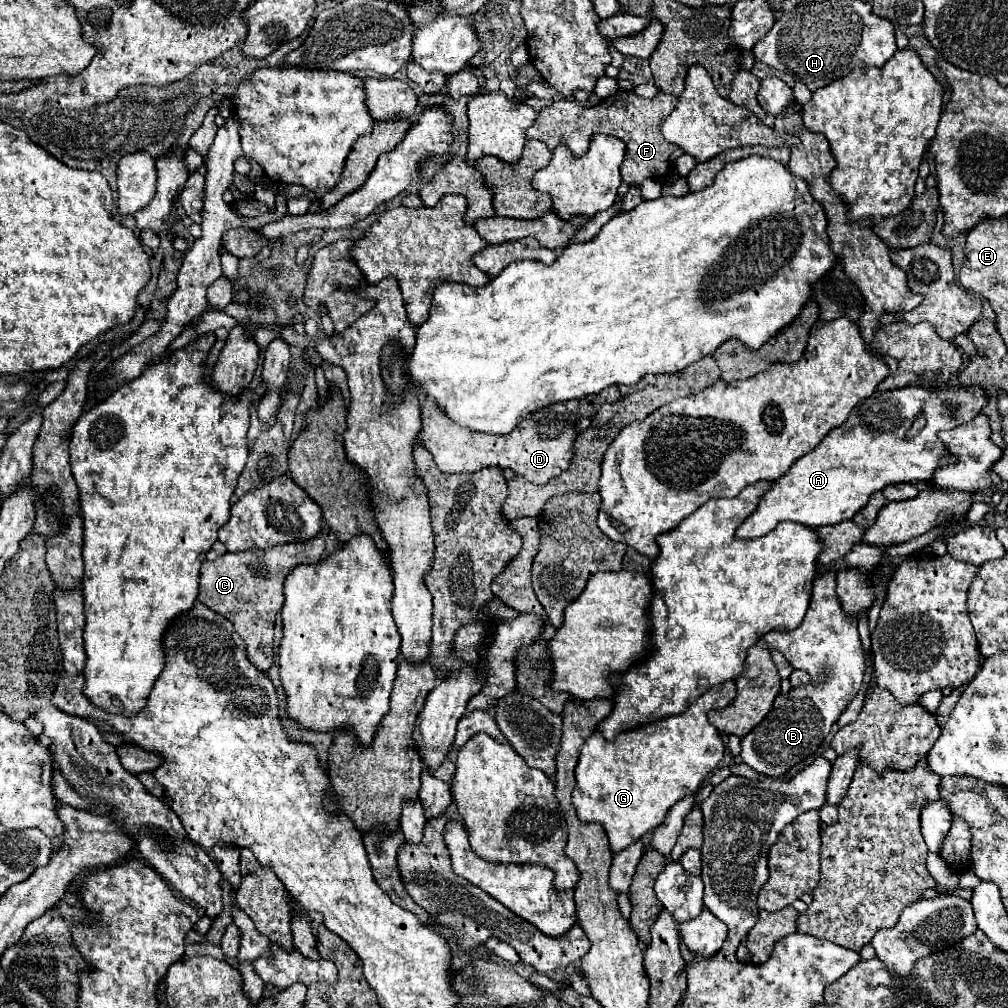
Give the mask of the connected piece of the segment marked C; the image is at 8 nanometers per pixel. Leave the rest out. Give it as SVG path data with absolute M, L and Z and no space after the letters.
M320 536L304 544L286 544L260 552L252 548L248 552L224 554L214 562L204 562L200 572L200 592L198 600L232 620L236 634L246 644L248 660L262 672L272 666L272 638L274 638L274 618L284 602L284 580L298 564L314 564L324 556L324 540Z

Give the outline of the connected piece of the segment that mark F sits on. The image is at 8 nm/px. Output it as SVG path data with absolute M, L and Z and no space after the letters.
M618 90L616 94L602 100L598 106L588 106L588 108L584 108L574 100L564 98L538 112L536 124L528 128L526 138L540 140L550 150L554 150L558 144L564 144L576 158L580 158L588 152L592 134L616 136L626 144L626 156L622 162L622 182L626 182L628 186L640 186L642 180L646 178L666 180L674 176L674 162L670 160L670 156L676 150L676 146L662 136L660 124L670 116L676 104L678 104L676 96L662 94L662 92L658 92L656 98L648 100L648 98L640 98L634 92Z

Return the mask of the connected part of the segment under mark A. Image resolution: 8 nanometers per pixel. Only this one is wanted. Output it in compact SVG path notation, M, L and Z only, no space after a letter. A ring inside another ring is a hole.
M906 386L884 394L876 390L870 398L856 404L848 422L828 432L812 452L804 454L780 480L772 484L772 488L762 496L756 512L736 530L736 536L760 538L784 520L810 528L838 524L850 520L868 504L874 492L890 484L930 482L938 468L956 464L958 460L938 438L938 432L952 430L958 424L972 420L972 416L978 416L986 404L988 398L982 386L966 390L926 390L922 386ZM918 414L924 414L926 426L914 438L906 438L906 432Z

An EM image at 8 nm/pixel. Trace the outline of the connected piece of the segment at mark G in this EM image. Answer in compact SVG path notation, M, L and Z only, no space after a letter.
M728 680L716 688L710 688L704 696L700 696L694 704L686 708L686 712L678 716L666 716L640 728L620 732L612 742L604 740L598 730L594 730L582 750L576 766L576 788L572 792L572 802L576 806L578 818L582 822L600 822L608 834L612 852L624 850L634 840L640 840L652 828L664 822L668 810L682 798L694 794L706 780L706 776L720 764L724 758L724 742L720 732L708 722L708 712L726 708L736 698L736 684Z

